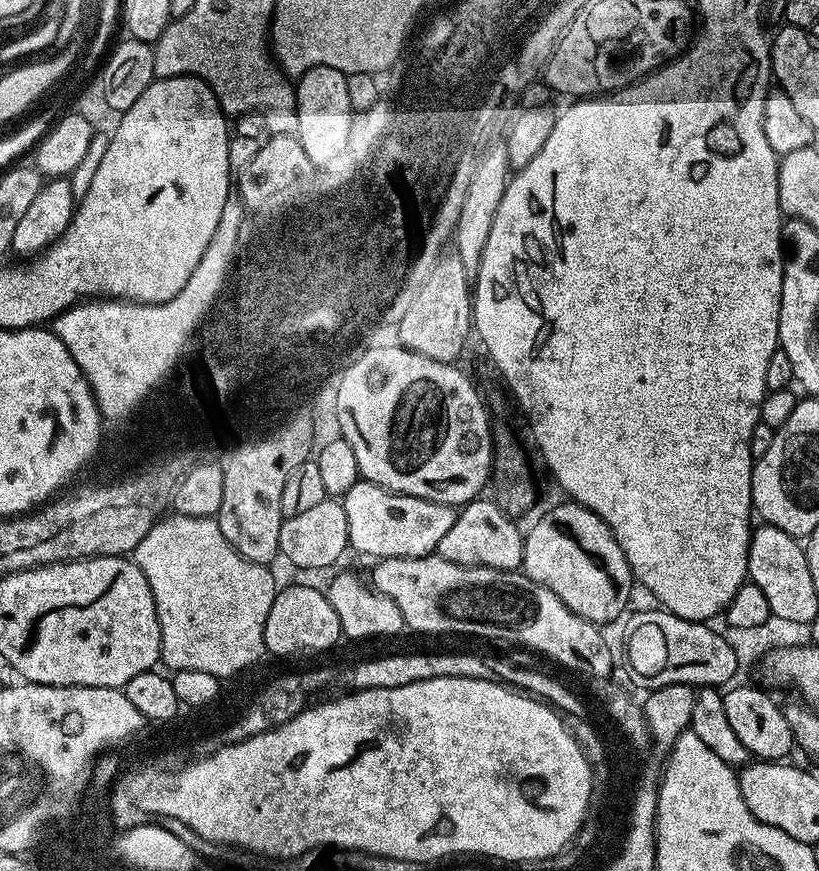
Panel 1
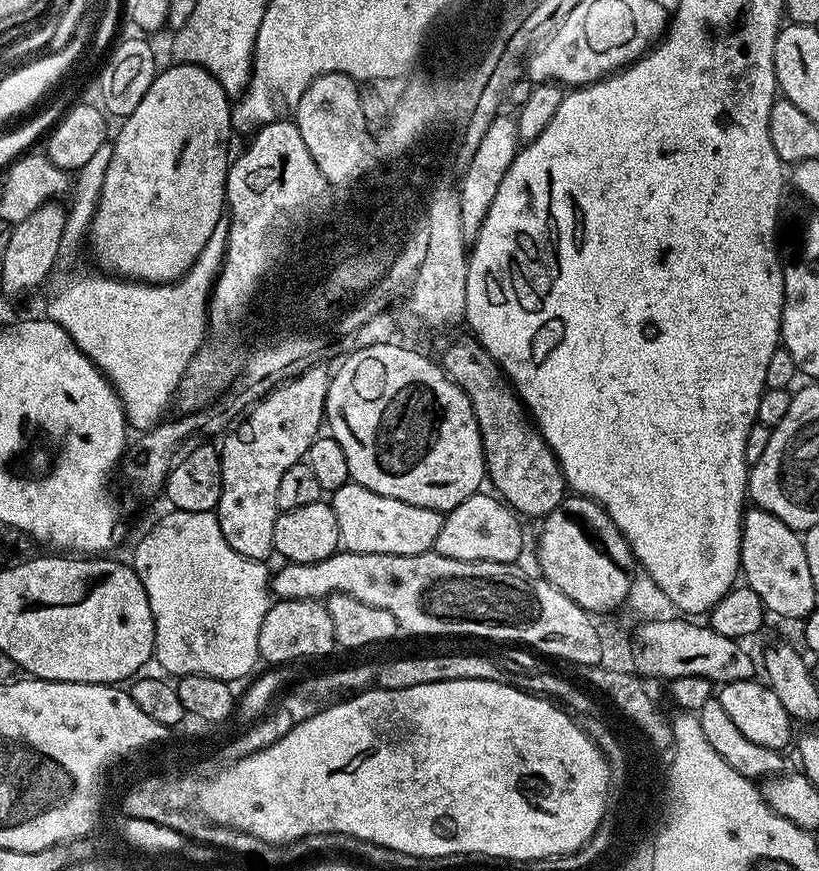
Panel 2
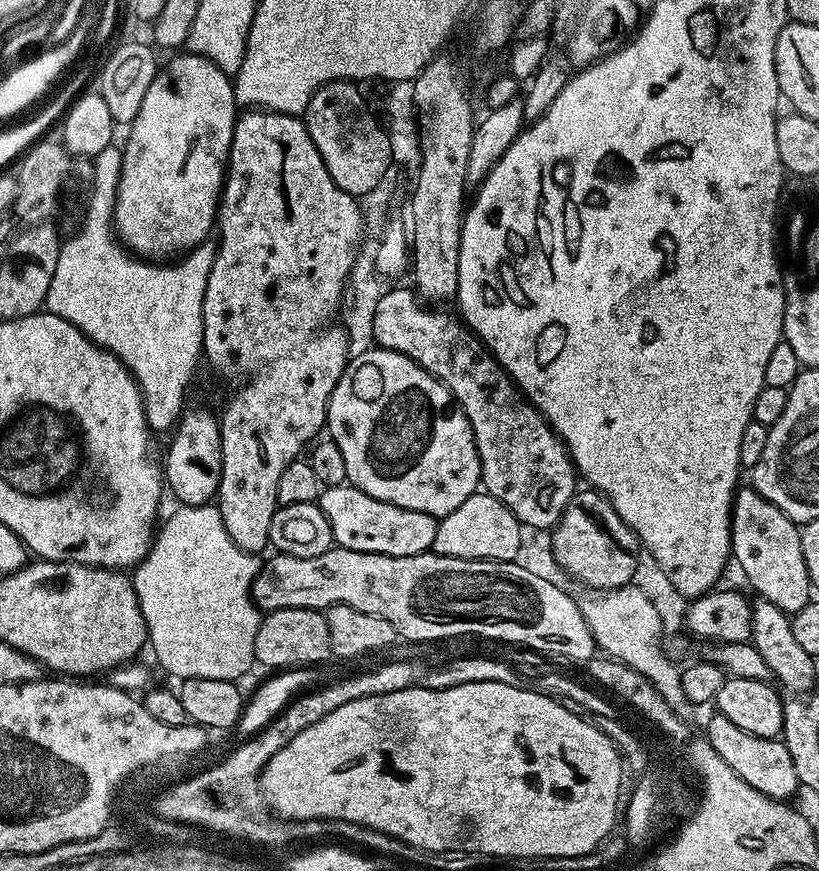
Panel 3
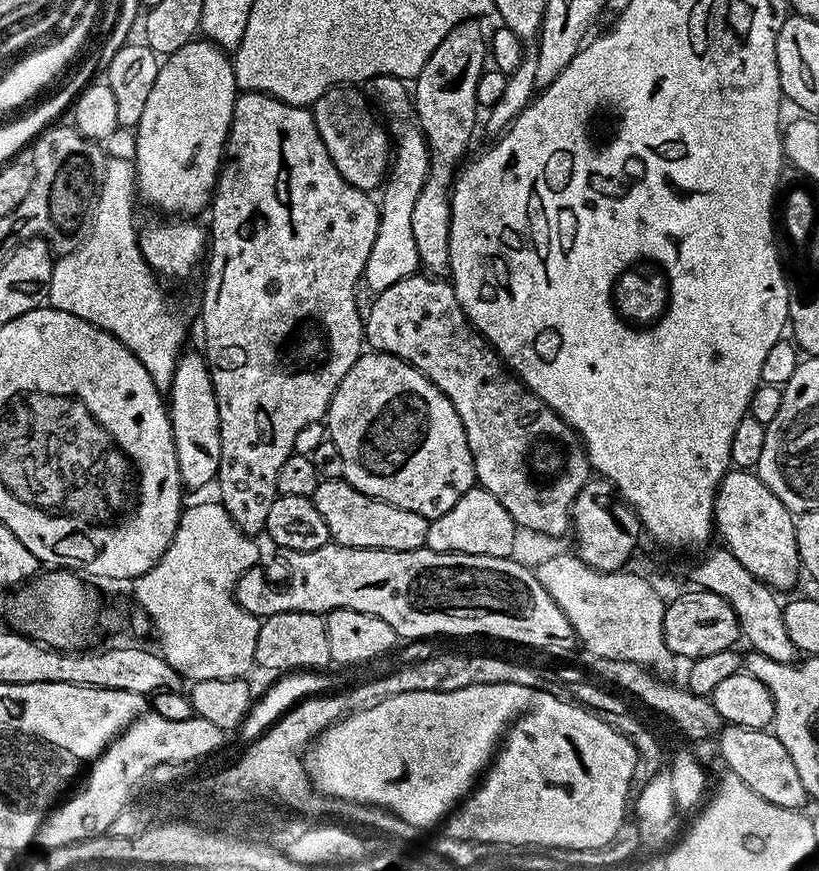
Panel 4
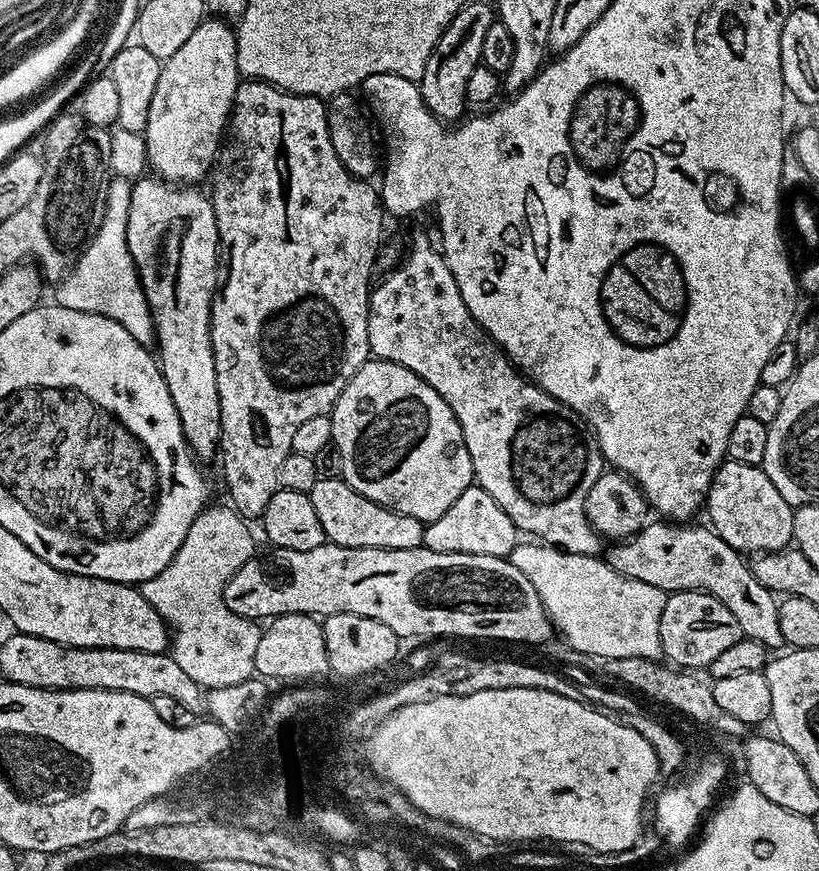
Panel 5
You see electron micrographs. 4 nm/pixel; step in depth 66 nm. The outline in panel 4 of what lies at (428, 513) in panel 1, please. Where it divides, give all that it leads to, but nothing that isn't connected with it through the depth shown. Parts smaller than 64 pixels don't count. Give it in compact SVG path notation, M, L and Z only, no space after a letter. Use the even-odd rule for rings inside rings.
M321 479L311 494L311 502L322 514L329 537L342 546L358 550L418 550L426 545L426 534L430 521L414 510L402 510L385 500L367 496L350 486L347 480Z

